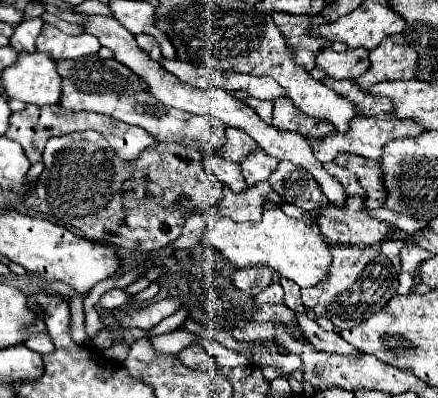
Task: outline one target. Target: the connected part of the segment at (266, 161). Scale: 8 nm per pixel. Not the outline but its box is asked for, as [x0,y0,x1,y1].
[241,146,279,186]

